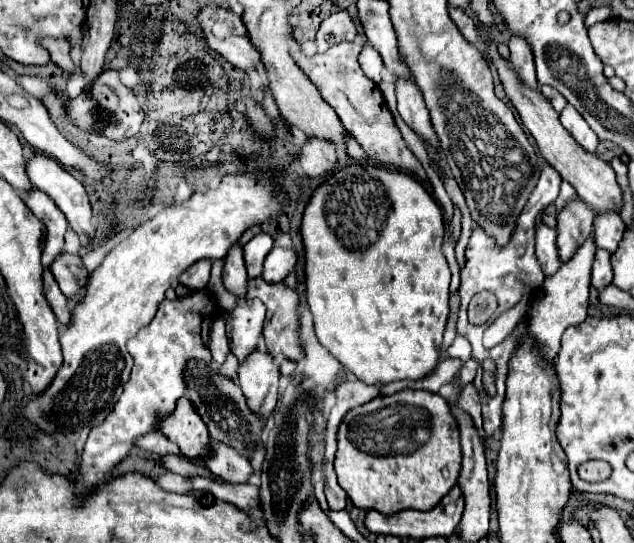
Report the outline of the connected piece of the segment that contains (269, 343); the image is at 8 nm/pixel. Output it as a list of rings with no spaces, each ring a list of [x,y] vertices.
[[[254,277],[248,281],[248,297],[258,297],[266,305],[266,319],[264,319],[264,341],[266,349],[272,355],[282,353],[288,359],[300,359],[304,357],[304,351],[300,347],[300,323],[296,315],[296,305],[298,305],[298,295],[296,291],[288,289],[284,283],[270,285],[262,277]]]

